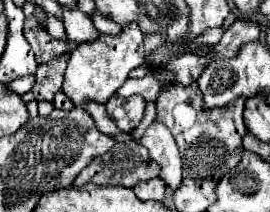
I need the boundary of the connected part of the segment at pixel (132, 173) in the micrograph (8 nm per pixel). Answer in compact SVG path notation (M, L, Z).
M117 143L109 153L93 159L75 179L75 187L81 187L89 181L97 183L97 185L125 185L125 187L133 187L137 181L147 181L157 177L157 169L161 169L157 163L153 163L153 159L149 157L147 149L141 143Z

